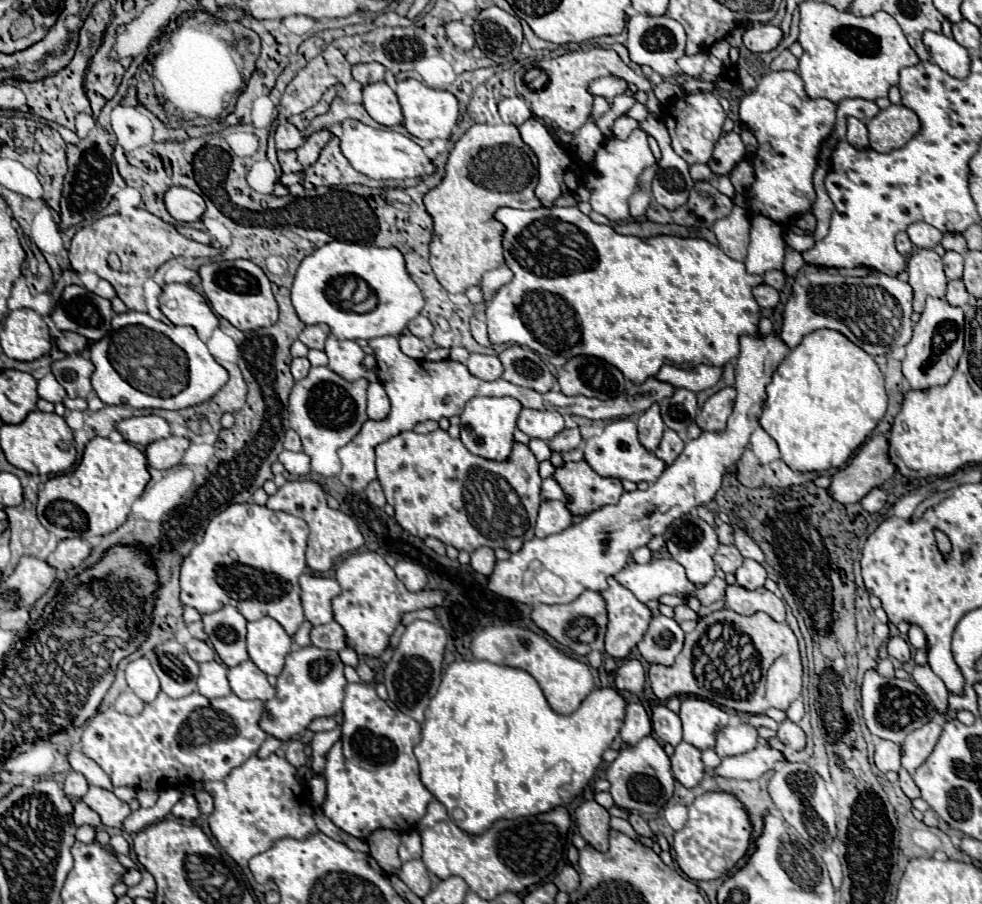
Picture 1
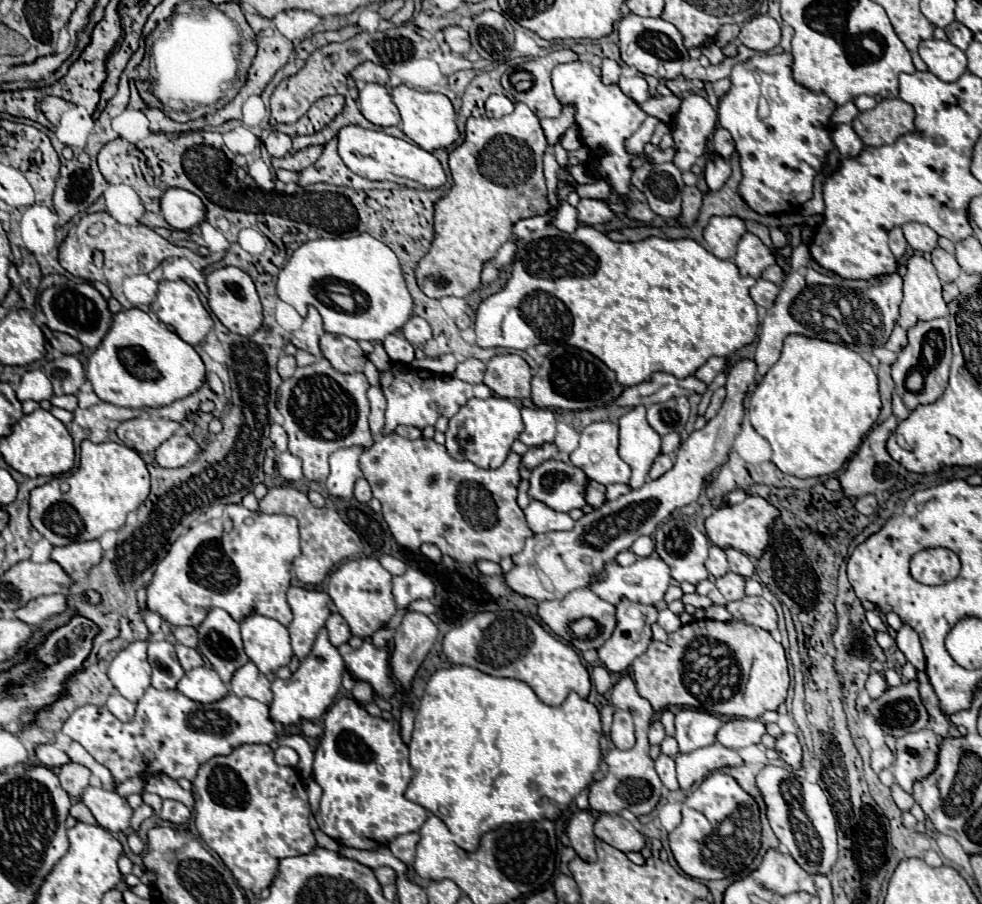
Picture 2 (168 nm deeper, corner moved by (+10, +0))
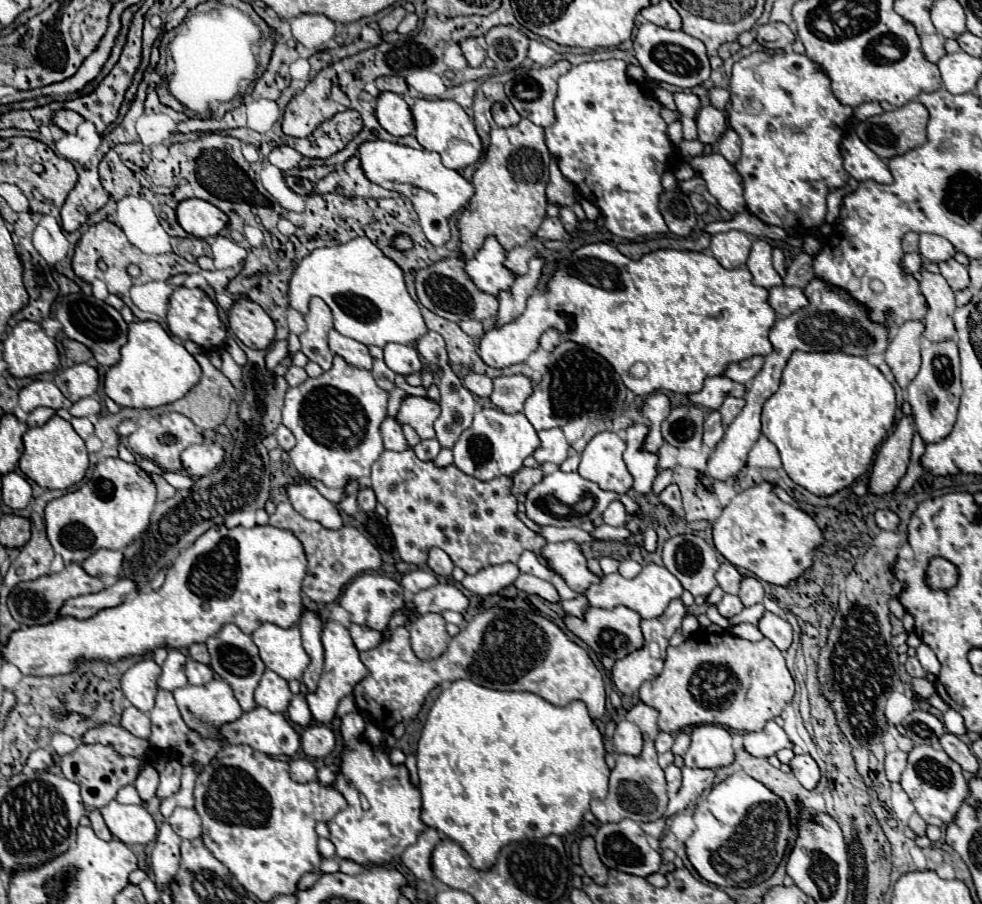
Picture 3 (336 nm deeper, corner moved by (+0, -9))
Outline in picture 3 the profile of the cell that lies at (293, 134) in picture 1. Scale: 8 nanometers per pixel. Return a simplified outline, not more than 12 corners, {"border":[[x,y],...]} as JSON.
{"border":[[276,147],[268,161],[284,173],[296,169],[302,155],[296,149]]}

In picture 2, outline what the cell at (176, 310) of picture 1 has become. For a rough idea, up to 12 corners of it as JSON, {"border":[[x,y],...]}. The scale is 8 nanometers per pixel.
{"border":[[162,280],[152,310],[192,346],[212,330],[184,280]]}

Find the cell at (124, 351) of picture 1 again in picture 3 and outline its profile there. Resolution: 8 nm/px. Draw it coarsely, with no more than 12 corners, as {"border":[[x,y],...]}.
{"border":[[156,321],[130,323],[104,377],[122,407],[182,399],[200,365]]}

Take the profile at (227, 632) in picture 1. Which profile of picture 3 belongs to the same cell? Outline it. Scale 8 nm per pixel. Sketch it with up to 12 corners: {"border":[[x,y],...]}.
{"border":[[224,625],[206,641],[210,667],[234,689],[256,707],[266,671],[252,637]]}

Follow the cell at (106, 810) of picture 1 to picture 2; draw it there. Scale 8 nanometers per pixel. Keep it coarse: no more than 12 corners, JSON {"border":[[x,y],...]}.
{"border":[[88,786],[80,800],[110,832],[130,826],[132,808],[116,792]]}

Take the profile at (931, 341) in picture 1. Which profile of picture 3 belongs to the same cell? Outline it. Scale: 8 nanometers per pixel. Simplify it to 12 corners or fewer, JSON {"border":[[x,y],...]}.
{"border":[[954,341],[926,343],[908,385],[924,445],[950,435],[960,405]]}

